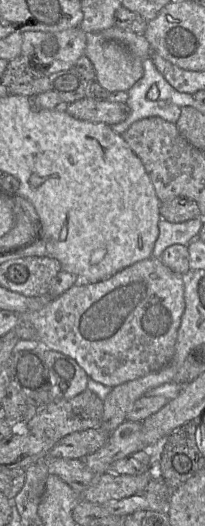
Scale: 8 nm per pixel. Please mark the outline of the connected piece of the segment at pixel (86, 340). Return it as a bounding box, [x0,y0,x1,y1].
[18,257,186,387]

